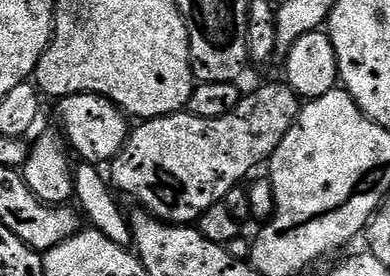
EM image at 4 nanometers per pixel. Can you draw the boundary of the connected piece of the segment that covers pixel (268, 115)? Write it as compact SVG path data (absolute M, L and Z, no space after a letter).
M279 80L279 82L267 82L264 86L256 88L252 94L244 93L240 97L237 108L233 108L233 112L229 112L229 116L221 116L217 120L205 120L201 116L193 116L186 112L180 112L177 114L167 114L163 118L149 118L138 123L139 126L130 131L127 135L127 142L123 146L121 153L114 158L110 163L109 169L109 182L112 187L120 195L128 194L135 202L140 202L142 209L148 214L154 214L156 218L162 220L162 222L169 222L172 224L195 224L198 223L200 216L205 213L209 208L213 208L218 202L226 199L229 191L233 187L240 185L250 170L255 170L259 165L266 163L270 159L271 155L275 153L275 149L281 144L281 140L285 140L285 132L289 132L289 128L293 128L293 124L297 120L299 111L301 109L301 99L298 94L295 93L294 88L287 85L286 81Z

